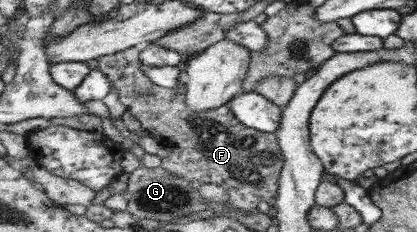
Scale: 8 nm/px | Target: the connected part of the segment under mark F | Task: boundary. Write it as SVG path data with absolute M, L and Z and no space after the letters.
M142 47L102 56L94 67L111 79L121 102L156 140L171 143L174 150L163 158L163 168L174 176L195 185L216 183L229 192L225 216L234 211L252 213L263 200L277 196L285 156L277 133L262 132L240 122L228 105L210 111L196 112L186 103L186 84L166 89L150 80L142 71Z

